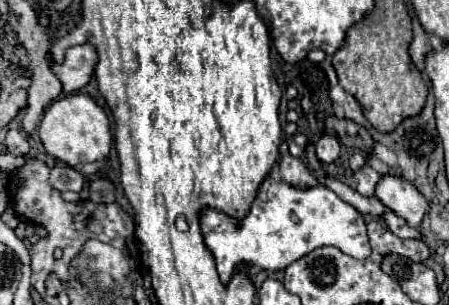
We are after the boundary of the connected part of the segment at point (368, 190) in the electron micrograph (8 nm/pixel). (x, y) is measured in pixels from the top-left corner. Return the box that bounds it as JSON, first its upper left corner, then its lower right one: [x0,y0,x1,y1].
[355,166,381,196]

